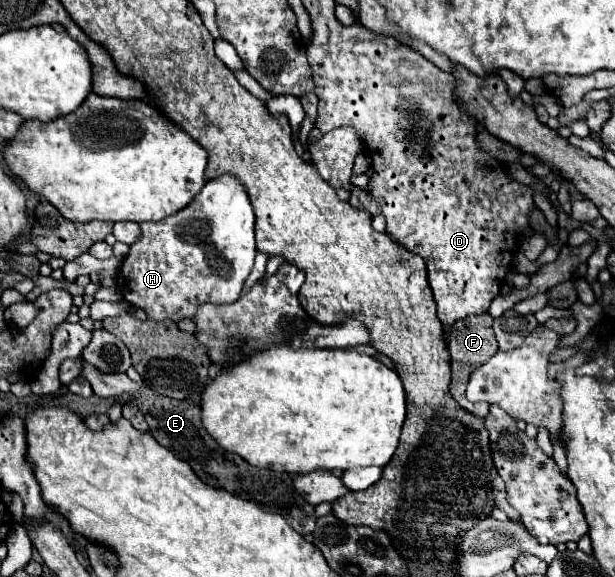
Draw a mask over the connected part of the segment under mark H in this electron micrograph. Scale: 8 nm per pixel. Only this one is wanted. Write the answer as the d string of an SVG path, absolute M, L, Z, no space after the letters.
M232 173L228 175L222 175L222 177L216 177L216 179L210 179L204 189L194 197L194 201L190 205L186 205L184 209L180 209L178 213L162 219L162 221L148 221L148 223L140 223L140 229L142 229L142 239L138 239L134 245L130 245L130 253L126 255L126 259L122 261L122 267L116 275L116 285L118 285L118 291L120 295L132 303L134 307L142 307L146 311L148 317L152 319L158 319L158 321L164 321L164 319L172 319L172 321L178 321L182 317L192 317L196 313L196 305L198 303L216 303L216 305L224 305L224 303L234 303L238 297L240 297L240 291L244 287L244 281L254 265L254 255L256 255L256 237L254 237L254 211L252 211L252 203L250 203L250 197L246 193L246 187L242 185L242 181L238 177L234 177Z

